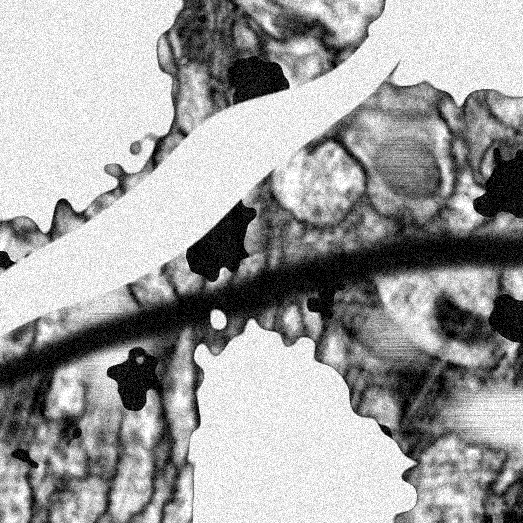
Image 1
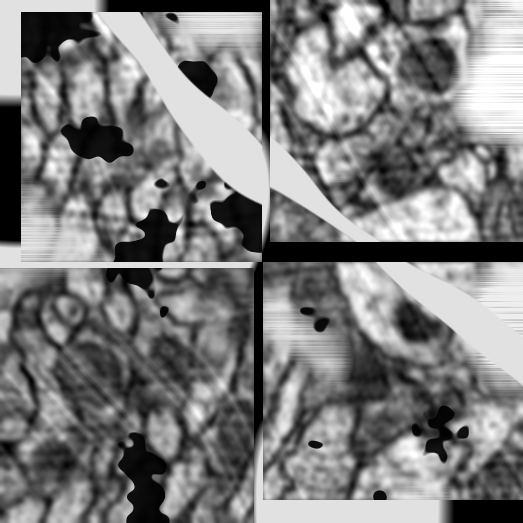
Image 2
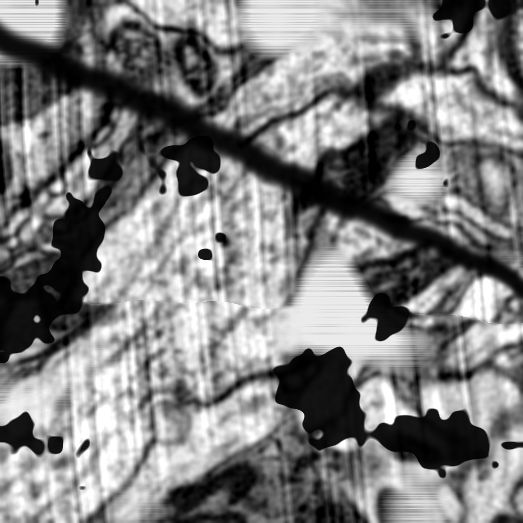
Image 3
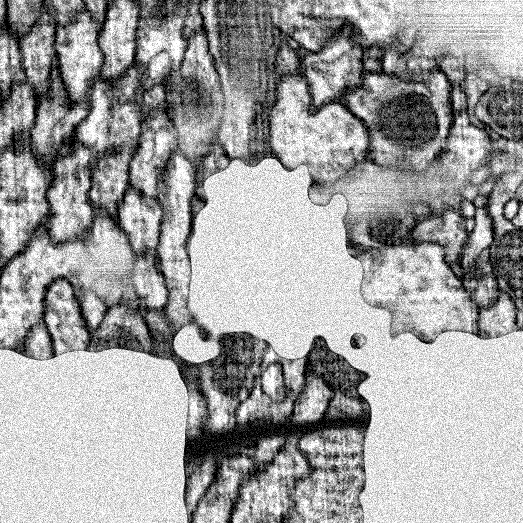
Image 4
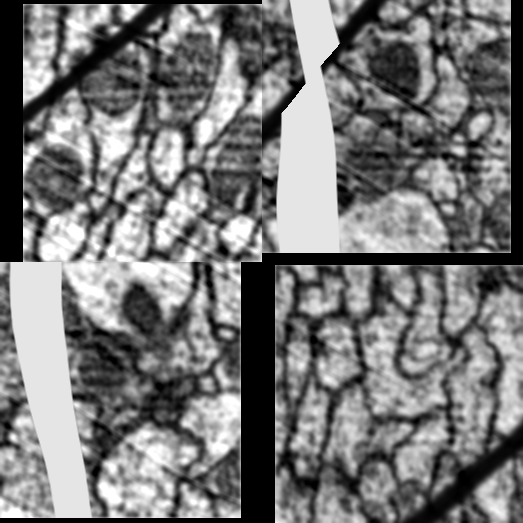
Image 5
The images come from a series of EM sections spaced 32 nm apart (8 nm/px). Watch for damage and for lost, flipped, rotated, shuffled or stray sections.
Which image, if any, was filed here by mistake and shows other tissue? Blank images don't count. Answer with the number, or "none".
3

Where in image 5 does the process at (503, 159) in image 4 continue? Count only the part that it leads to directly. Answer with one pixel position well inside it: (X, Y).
(481, 123)

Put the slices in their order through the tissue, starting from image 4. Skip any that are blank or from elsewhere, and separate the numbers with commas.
4, 1, 2, 5

